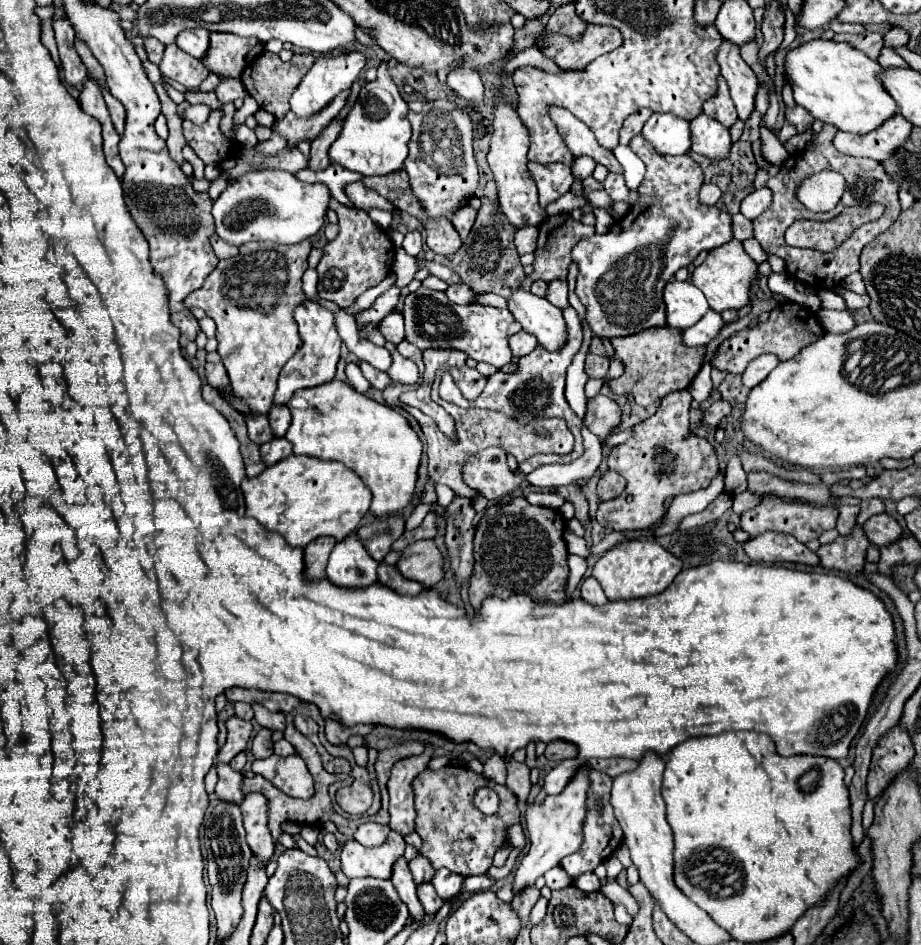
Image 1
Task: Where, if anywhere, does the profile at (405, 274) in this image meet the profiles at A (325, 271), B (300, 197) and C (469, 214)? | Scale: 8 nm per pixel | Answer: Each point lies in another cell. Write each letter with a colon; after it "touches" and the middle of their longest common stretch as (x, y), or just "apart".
A: touches (394, 259)
B: apart
C: apart

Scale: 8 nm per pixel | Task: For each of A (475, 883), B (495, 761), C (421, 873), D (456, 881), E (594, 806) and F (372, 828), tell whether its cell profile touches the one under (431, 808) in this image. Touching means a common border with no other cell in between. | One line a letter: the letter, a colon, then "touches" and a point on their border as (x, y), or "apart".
A: touches (474, 874)
B: touches (492, 780)
C: touches (427, 859)
D: touches (450, 870)
E: apart
F: apart

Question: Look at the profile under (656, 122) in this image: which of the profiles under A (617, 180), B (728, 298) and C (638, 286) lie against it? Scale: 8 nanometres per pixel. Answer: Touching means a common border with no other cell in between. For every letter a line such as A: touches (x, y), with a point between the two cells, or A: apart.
A: apart
B: apart
C: touches (658, 151)

